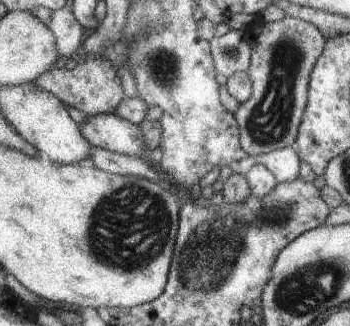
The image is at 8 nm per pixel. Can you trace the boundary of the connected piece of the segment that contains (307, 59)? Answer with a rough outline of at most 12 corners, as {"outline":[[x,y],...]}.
{"outline":[[291,16],[243,34],[243,151],[295,146],[326,39]]}

